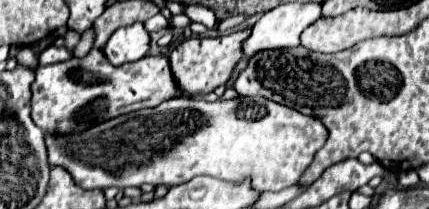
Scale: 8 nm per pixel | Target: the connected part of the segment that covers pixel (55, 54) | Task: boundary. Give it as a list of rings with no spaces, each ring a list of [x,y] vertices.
[[[50,45],[48,49],[42,51],[40,55],[40,65],[50,65],[50,63],[58,63],[58,61],[66,61],[70,59],[72,55],[68,53],[66,47],[56,47],[56,45]]]

